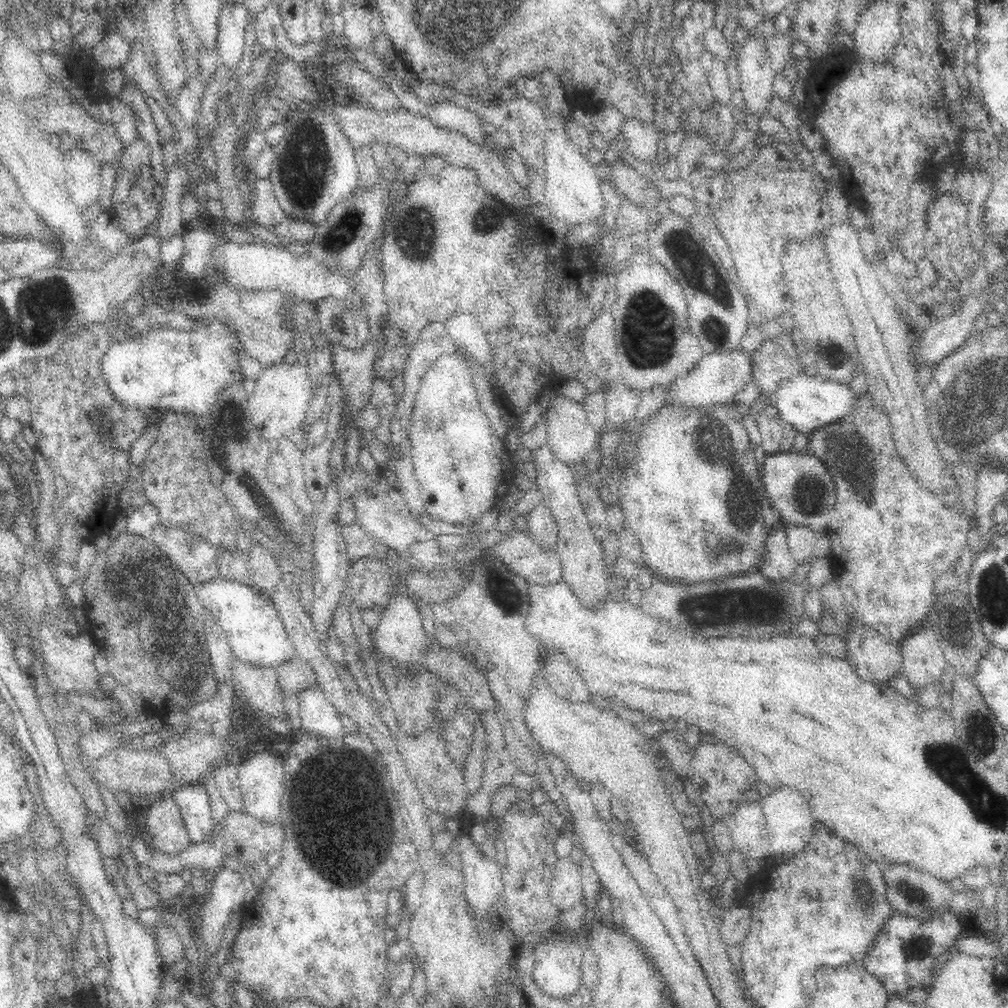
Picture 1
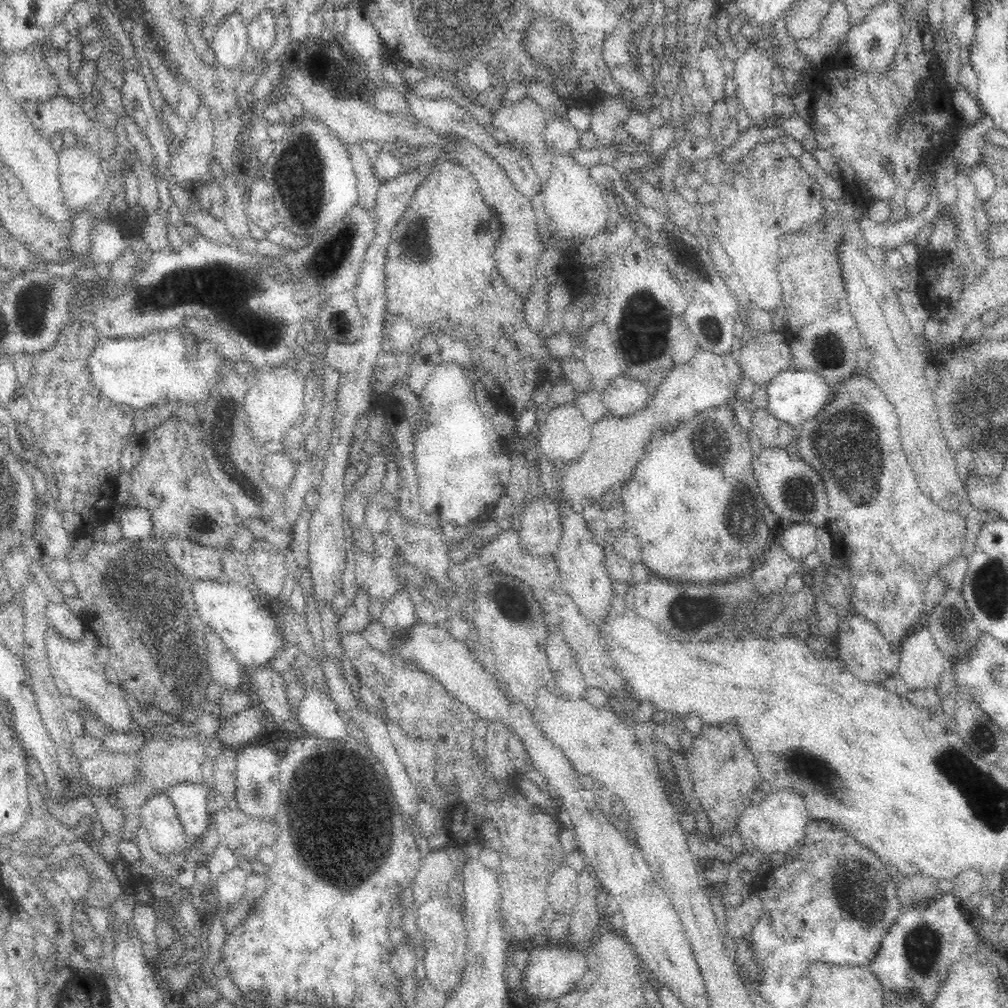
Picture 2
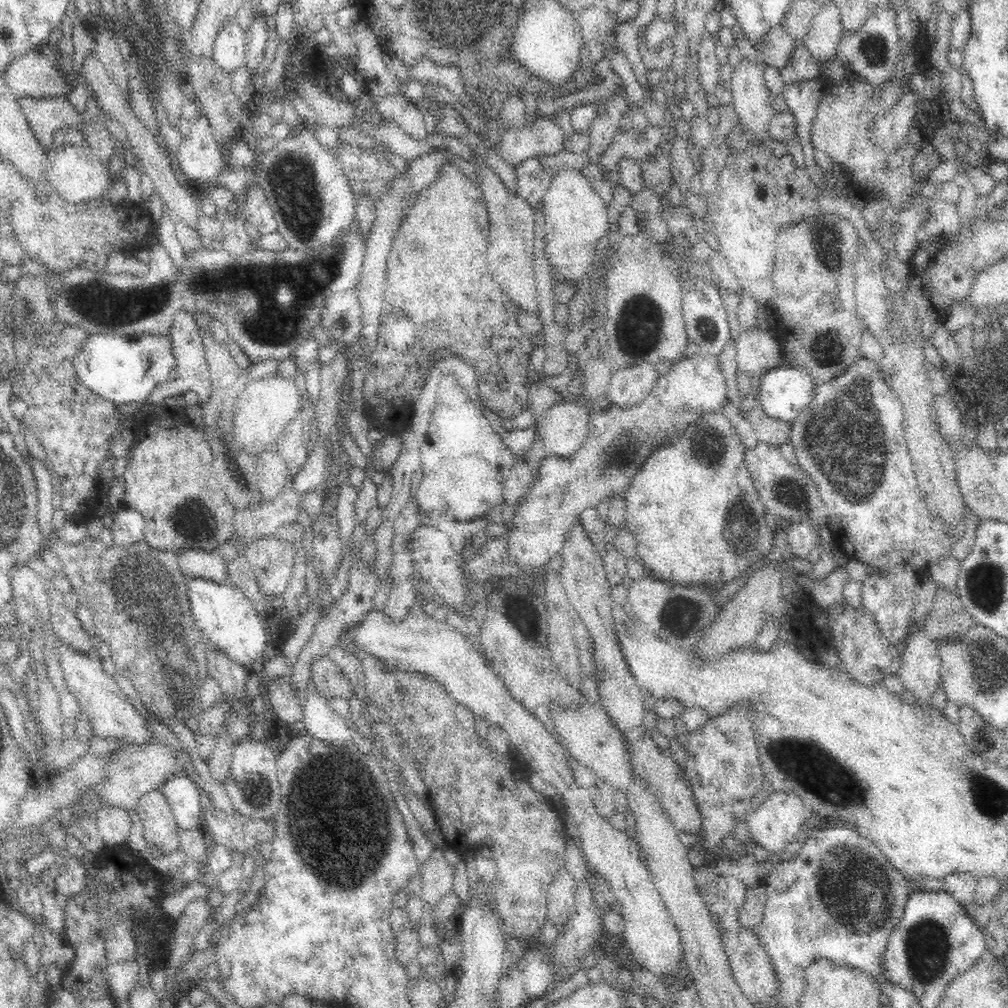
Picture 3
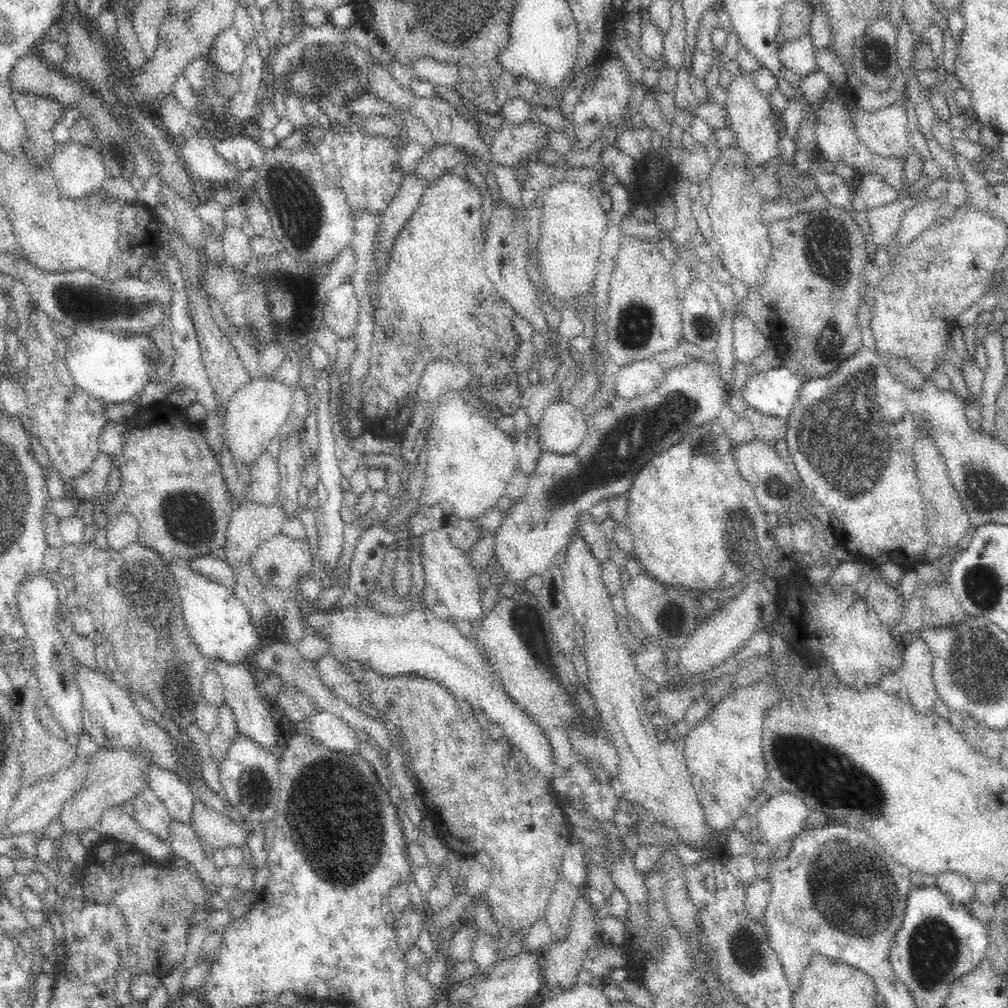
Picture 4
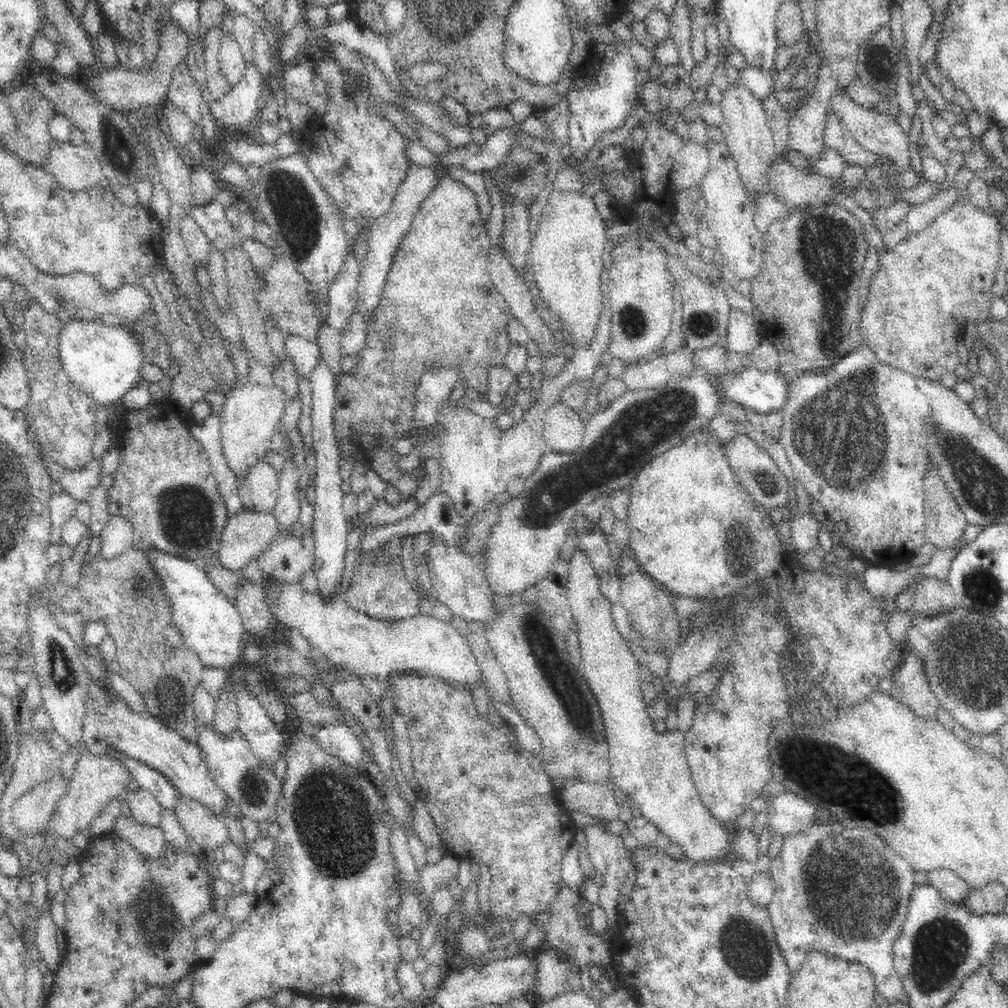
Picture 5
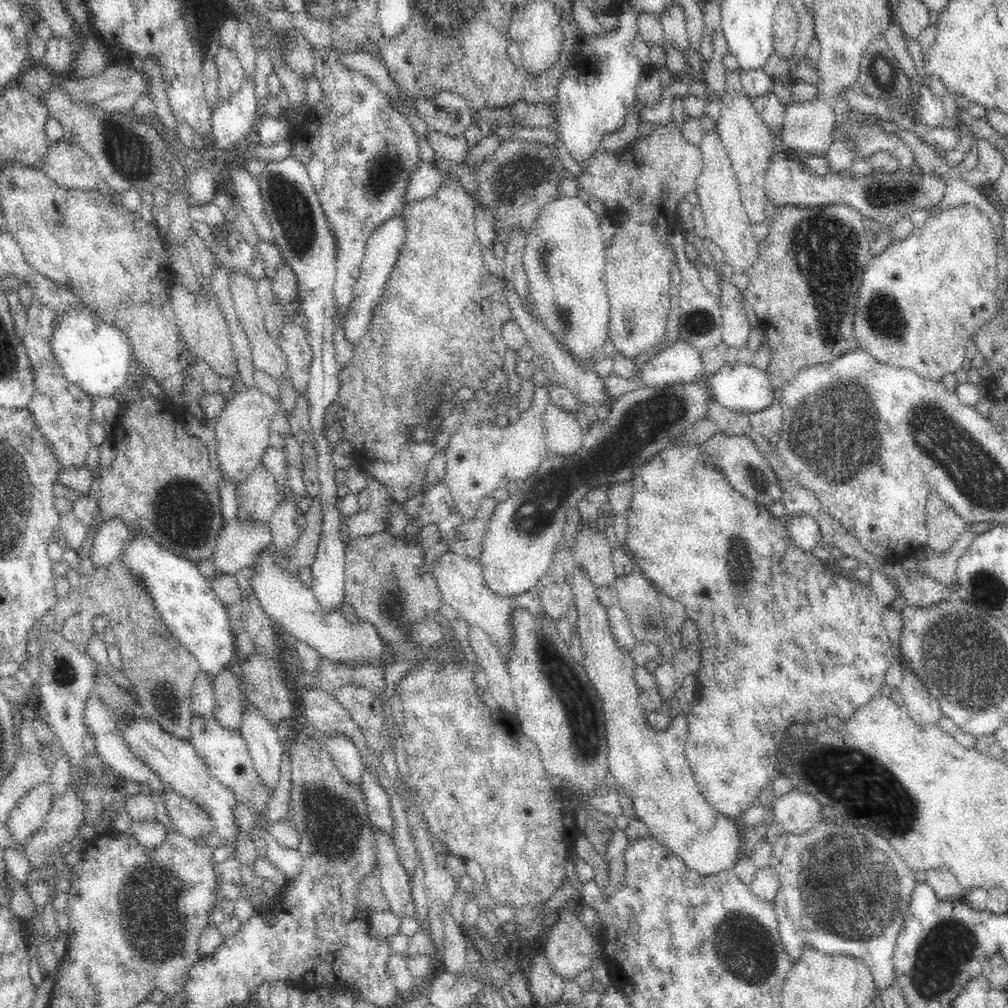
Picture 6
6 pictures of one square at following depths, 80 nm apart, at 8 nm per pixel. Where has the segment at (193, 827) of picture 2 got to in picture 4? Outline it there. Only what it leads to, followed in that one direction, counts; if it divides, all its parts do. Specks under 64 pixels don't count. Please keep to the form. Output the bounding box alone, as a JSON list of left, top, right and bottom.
[146,765,197,825]

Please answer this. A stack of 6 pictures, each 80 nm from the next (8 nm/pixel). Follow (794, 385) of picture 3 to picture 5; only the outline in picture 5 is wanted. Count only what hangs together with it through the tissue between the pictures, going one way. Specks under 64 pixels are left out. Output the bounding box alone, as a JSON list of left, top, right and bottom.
[719,364,792,414]

